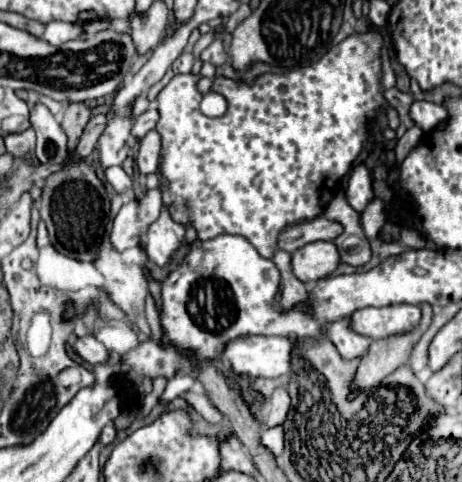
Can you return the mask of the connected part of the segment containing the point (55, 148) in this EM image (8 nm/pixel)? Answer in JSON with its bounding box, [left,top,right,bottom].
[30,103,68,165]

